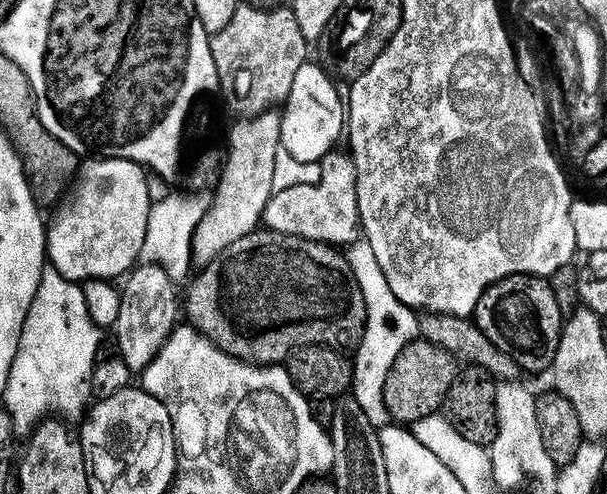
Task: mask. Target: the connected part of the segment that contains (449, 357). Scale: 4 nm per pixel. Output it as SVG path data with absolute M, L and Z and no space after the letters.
M421 338L411 342L396 358L395 365L388 374L387 386L384 388L384 402L390 411L391 421L402 426L412 426L417 420L435 415L445 405L448 390L452 390L452 382L456 382L459 371L459 361L448 350Z

